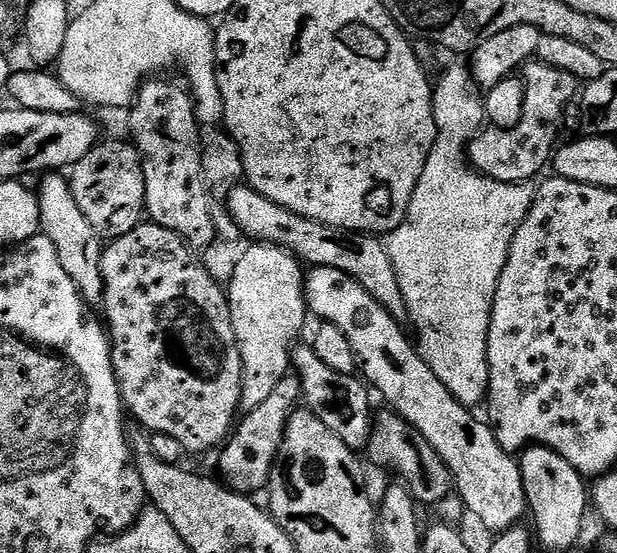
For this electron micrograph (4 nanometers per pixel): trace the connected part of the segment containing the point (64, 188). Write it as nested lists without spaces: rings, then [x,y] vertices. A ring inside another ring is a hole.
[[[52,171],[42,178],[37,188],[39,199],[39,227],[42,236],[53,239],[53,247],[57,247],[57,259],[61,259],[61,267],[65,267],[69,279],[77,283],[77,291],[88,306],[99,307],[103,303],[103,276],[101,275],[101,259],[105,248],[101,235],[85,219],[81,207],[77,207],[77,199],[73,199],[70,180],[62,172]]]

